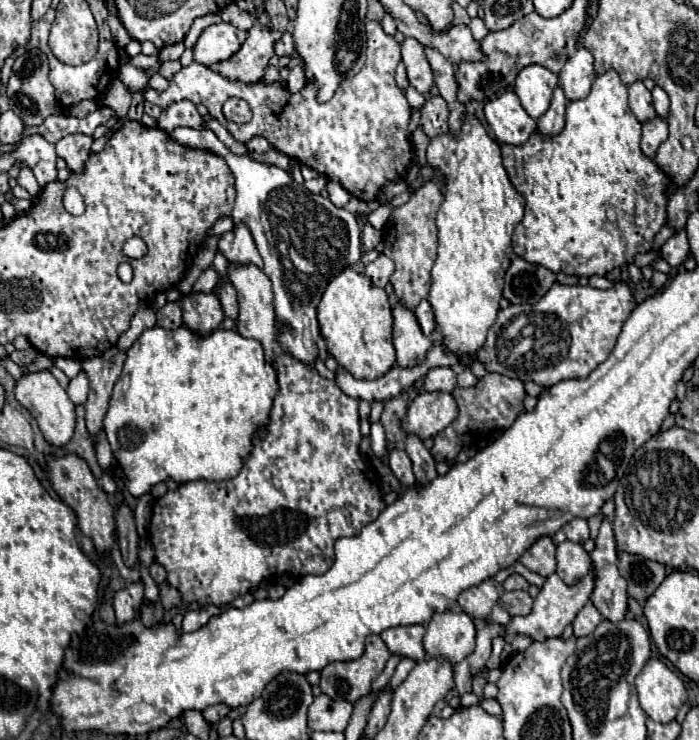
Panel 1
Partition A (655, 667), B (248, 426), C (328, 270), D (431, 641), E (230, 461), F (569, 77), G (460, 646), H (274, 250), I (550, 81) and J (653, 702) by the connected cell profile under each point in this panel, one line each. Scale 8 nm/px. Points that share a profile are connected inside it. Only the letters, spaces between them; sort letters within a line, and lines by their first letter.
A J
B E
C H
D G
F
I

